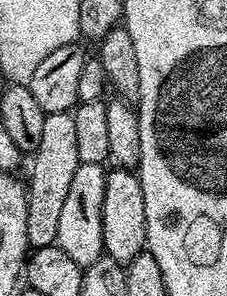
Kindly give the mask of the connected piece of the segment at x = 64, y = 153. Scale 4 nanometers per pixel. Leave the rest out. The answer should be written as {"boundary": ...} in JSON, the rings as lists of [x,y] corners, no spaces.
{"boundary":[[[71,113],[45,114],[42,137],[35,154],[31,155],[32,167],[28,170],[28,207],[26,208],[26,240],[29,247],[51,246],[58,236],[58,219],[62,212],[74,172],[80,167],[78,143]]]}

